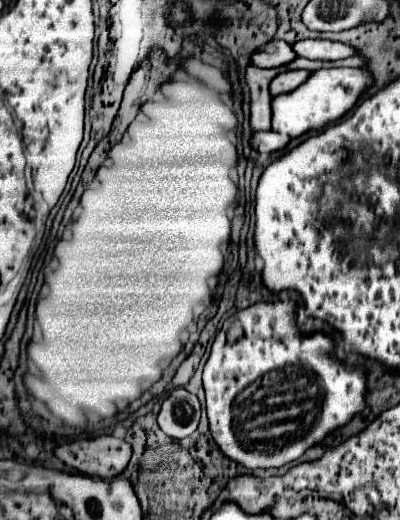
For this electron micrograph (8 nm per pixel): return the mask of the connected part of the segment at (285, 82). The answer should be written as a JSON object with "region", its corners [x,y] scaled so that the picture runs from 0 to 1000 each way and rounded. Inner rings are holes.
{"region":[[[733,135],[733,138],[703,138],[693,142],[678,162],[673,162],[673,177],[678,185],[698,185],[708,177],[728,177],[738,173],[748,162],[758,162],[758,154],[768,154],[773,138],[768,135]]]}

